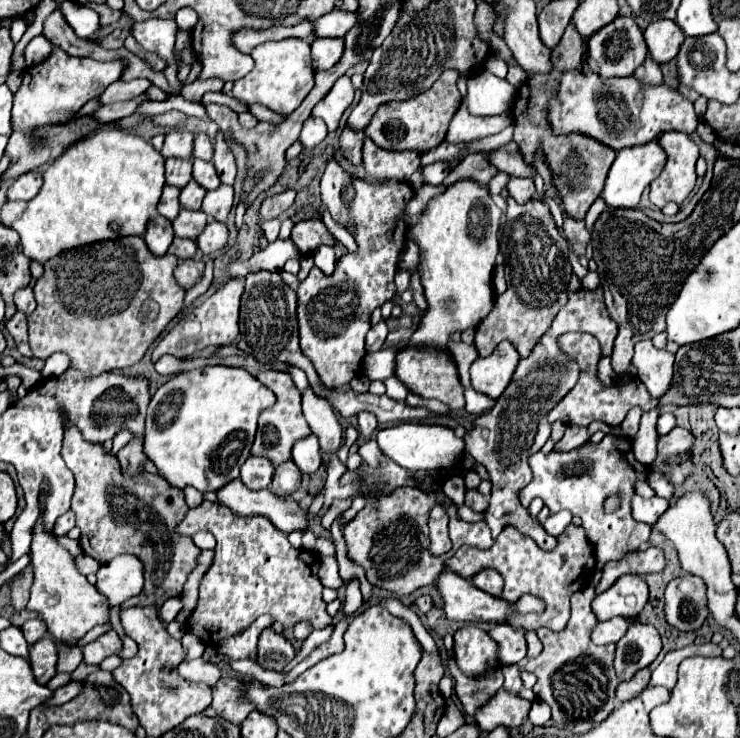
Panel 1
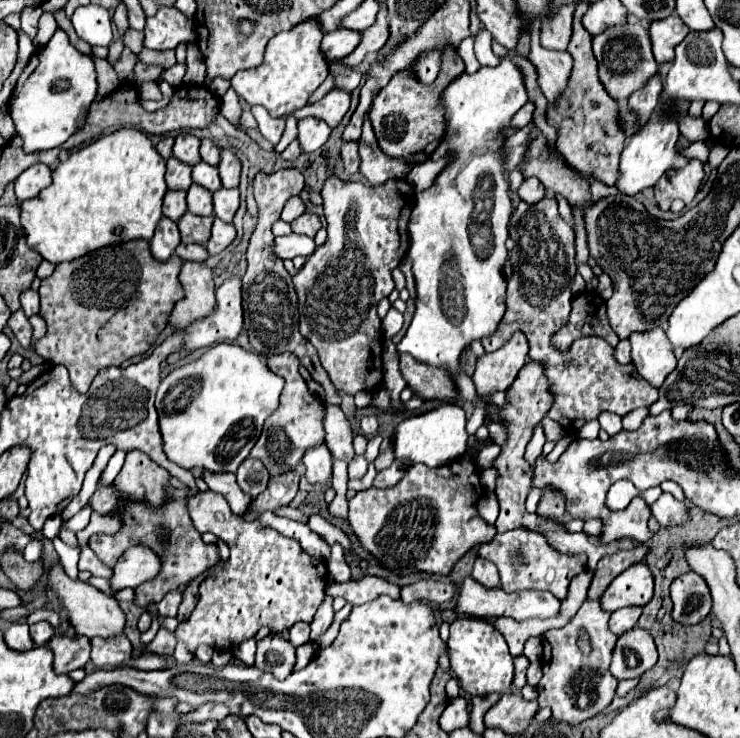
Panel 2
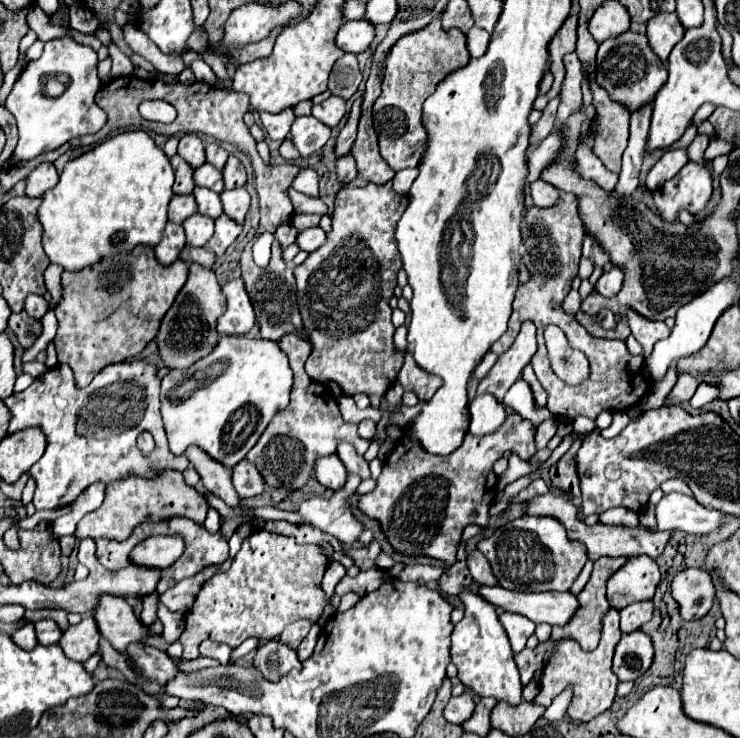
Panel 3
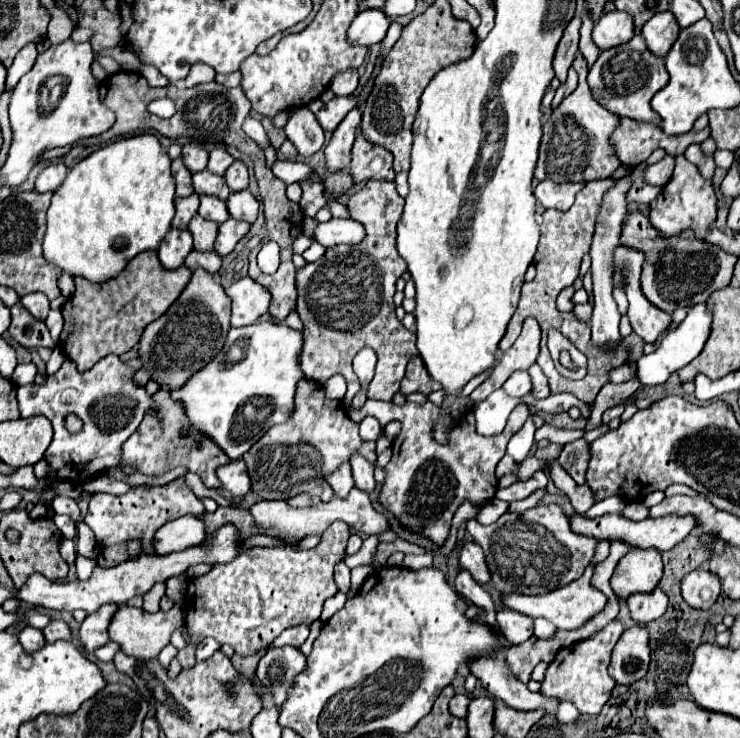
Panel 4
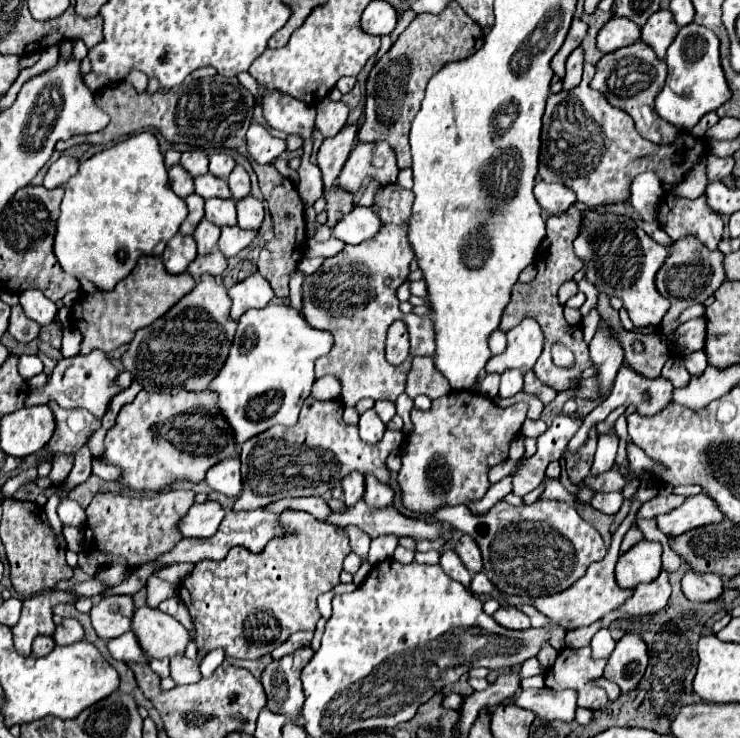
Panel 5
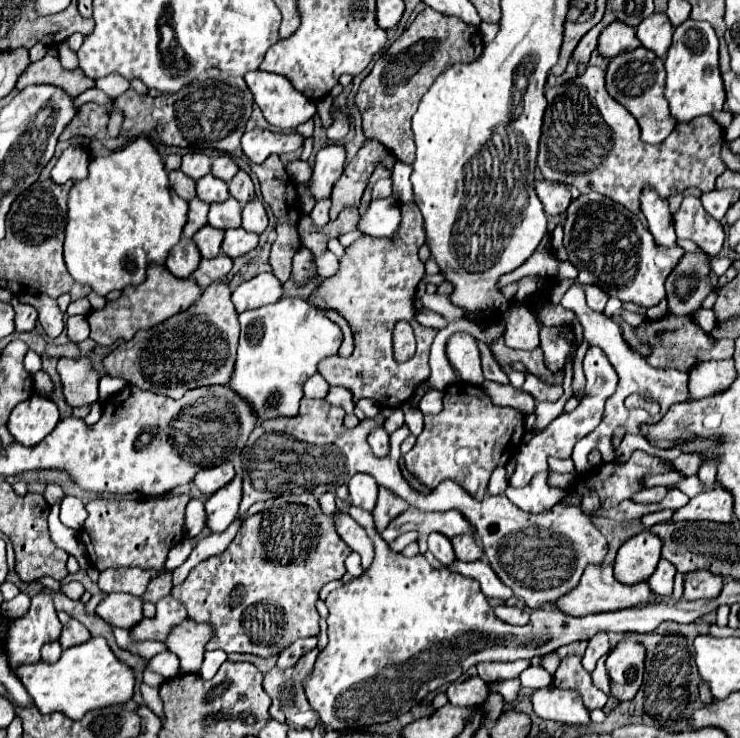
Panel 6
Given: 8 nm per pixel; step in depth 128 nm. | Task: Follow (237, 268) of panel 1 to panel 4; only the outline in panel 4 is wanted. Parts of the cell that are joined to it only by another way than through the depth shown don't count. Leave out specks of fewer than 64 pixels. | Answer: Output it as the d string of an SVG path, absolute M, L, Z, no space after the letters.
M332 218L316 228L316 240L328 248L338 244L360 244L364 236L364 226L354 218Z

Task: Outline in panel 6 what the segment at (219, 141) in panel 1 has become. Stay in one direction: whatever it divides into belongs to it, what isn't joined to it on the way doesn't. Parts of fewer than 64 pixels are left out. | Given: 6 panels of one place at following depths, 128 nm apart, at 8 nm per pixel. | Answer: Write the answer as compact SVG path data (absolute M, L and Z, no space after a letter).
M240 170L232 178L232 182L228 182L228 186L230 186L230 196L234 196L242 204L250 202L254 198L254 182L252 182L252 178L244 170Z

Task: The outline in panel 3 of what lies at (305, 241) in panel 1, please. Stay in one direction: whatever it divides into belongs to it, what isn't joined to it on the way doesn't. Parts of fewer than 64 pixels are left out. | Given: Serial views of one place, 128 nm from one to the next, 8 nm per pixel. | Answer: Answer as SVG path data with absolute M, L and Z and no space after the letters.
M296 214L292 218L292 224L298 228L298 232L302 232L306 228L312 228L312 226L318 226L318 222L320 222L318 214Z

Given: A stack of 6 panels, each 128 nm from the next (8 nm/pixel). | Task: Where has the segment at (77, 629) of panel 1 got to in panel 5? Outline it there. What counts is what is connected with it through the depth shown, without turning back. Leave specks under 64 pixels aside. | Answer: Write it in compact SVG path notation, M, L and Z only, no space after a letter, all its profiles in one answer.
M136 608L132 630L150 658L184 656L186 646L192 642L190 632L176 618L160 612L158 608Z

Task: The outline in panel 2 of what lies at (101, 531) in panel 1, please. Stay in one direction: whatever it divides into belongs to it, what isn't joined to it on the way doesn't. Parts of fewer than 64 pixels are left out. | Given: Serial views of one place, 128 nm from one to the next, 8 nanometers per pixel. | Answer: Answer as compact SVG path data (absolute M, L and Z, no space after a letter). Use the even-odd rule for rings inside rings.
M98 486L90 498L90 506L94 512L112 512L116 508L116 492L112 492L112 486ZM172 488L174 496L170 496L170 502L160 508L152 508L150 504L128 504L128 512L124 512L124 528L116 536L92 536L88 542L90 548L96 552L100 562L104 562L108 568L116 566L116 560L122 556L126 548L132 544L144 544L152 548L154 552L160 552L160 558L164 560L160 574L144 582L136 590L136 604L146 606L150 602L160 602L162 596L174 588L184 588L194 576L202 574L210 566L214 566L220 560L218 546L216 544L206 544L200 538L200 532L192 526L188 516L180 516L180 490ZM180 550L184 554L180 554Z

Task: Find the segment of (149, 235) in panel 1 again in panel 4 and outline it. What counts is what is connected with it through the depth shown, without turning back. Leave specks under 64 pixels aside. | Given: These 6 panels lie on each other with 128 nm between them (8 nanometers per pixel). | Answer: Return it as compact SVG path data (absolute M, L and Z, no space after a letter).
M172 228L166 238L162 240L158 248L158 258L164 268L176 270L184 264L186 256L194 250L192 246L192 234L188 230L176 230Z

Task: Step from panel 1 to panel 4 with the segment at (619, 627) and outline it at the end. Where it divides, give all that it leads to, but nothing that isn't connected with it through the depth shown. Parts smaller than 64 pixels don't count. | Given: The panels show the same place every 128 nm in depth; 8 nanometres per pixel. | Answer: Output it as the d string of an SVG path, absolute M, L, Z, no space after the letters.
M656 588L654 592L646 592L646 594L632 594L626 600L628 610L632 620L636 622L650 622L660 618L666 612L668 606L668 596L662 588Z

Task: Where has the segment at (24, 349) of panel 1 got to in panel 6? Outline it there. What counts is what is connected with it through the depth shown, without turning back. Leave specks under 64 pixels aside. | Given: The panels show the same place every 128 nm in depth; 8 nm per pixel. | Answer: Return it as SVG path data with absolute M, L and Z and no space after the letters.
M12 300L12 306L16 310L16 330L24 332L24 330L32 330L36 320L38 320L38 312L34 306L30 304L22 304L18 300Z

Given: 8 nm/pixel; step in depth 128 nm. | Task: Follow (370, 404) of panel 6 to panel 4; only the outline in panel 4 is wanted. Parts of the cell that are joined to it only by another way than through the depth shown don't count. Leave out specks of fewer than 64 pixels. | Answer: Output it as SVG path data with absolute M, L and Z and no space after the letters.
M368 416L360 422L360 436L362 440L378 440L382 432L382 426L378 424L378 420L374 416Z

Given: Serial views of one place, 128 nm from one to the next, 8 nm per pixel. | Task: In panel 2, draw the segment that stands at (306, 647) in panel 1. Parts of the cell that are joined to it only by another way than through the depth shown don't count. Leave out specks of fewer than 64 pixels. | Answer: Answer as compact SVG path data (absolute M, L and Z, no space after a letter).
M326 594L326 596L324 596L324 602L318 606L318 612L316 612L316 616L314 616L312 624L310 624L310 628L312 628L310 640L320 638L320 636L330 628L332 618L334 618L335 614L334 608L332 608L332 602L334 602L334 598L332 598L330 594Z

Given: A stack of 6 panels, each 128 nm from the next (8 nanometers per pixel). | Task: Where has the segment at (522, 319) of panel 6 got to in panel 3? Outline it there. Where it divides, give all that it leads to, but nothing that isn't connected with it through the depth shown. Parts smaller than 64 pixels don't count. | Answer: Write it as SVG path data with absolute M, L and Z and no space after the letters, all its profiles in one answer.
M528 320L522 324L522 330L510 350L498 356L498 362L488 372L488 376L478 384L478 394L494 394L498 400L504 398L506 390L520 378L524 366L532 360L538 350L536 326Z

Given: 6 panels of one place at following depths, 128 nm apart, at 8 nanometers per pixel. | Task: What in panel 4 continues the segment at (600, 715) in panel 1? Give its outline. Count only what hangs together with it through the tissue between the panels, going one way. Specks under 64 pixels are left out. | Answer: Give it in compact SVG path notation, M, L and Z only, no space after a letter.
M612 620L594 638L588 638L588 640L576 642L568 648L562 648L556 654L554 662L548 666L540 692L544 696L560 696L564 700L570 700L582 714L596 716L602 710L602 706L608 702L610 692L616 686L616 682L610 678L606 668L610 664L610 652L612 652L614 644L618 642L622 632L624 632L622 624L618 620Z

